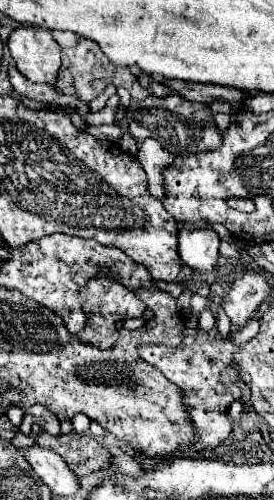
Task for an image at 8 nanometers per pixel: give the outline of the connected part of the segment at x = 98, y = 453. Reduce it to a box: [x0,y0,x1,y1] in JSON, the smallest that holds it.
[36,433,112,475]

